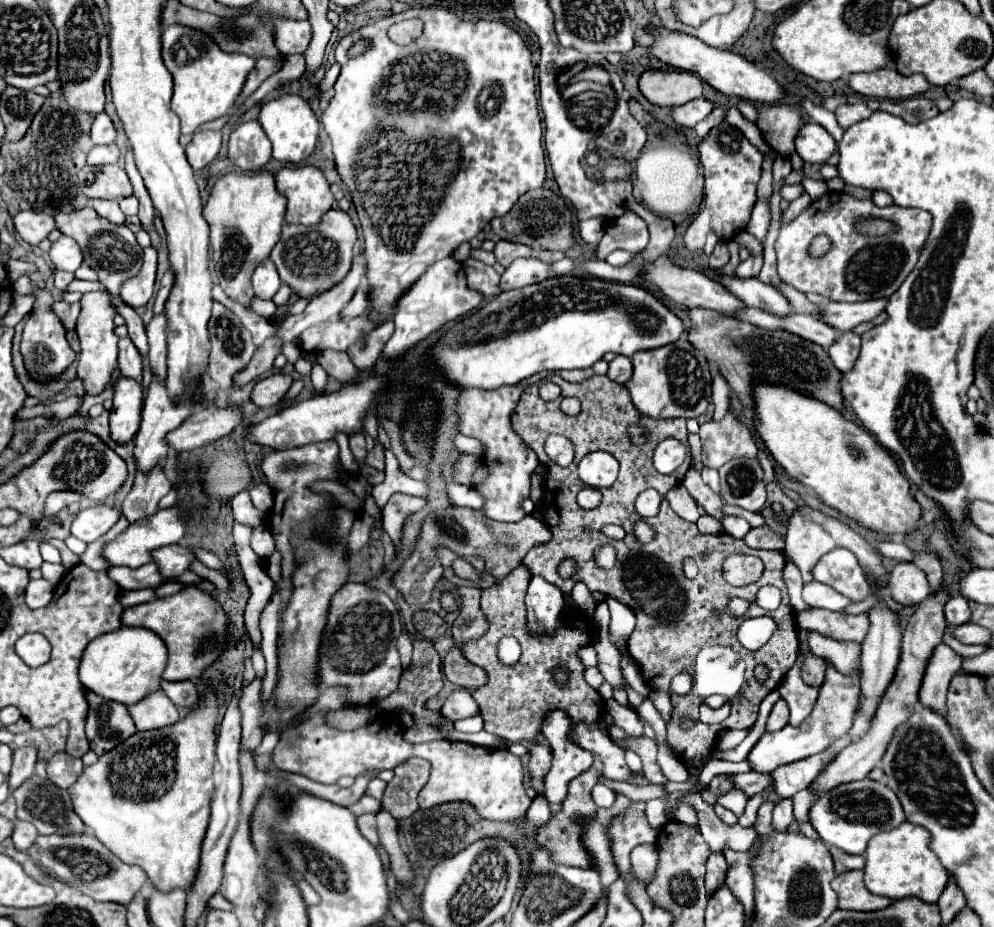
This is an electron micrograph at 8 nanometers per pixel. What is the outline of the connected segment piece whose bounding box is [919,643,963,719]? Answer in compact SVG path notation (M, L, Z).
M939 645L925 669L925 677L919 691L919 701L923 707L933 709L935 713L947 719L947 705L945 693L951 677L961 669L961 657L953 653L947 645Z

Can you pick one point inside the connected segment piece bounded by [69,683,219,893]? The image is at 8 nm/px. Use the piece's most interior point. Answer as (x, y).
(147, 800)

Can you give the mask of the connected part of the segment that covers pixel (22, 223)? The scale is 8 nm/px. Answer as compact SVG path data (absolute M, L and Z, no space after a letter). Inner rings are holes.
M19 211L19 213L15 213L13 225L15 225L15 231L19 233L19 237L29 245L37 245L41 239L47 237L47 233L51 229L55 229L53 217L47 215L47 213L39 213L39 211Z

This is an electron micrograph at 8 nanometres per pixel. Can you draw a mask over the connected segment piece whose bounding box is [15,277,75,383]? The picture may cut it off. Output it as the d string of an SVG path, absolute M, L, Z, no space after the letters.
M21 277L15 281L15 289L21 291L21 293L29 293L29 291L35 291L37 295L37 301L35 301L35 307L33 307L33 313L31 317L27 319L25 323L25 329L23 329L23 339L21 339L21 355L23 355L23 363L25 363L25 369L27 373L35 379L35 381L49 381L57 375L61 375L73 361L75 361L75 351L67 345L65 341L65 329L63 325L59 323L59 319L55 317L55 313L51 311L51 295L43 289L37 289L37 287L31 287L29 285L29 277Z

